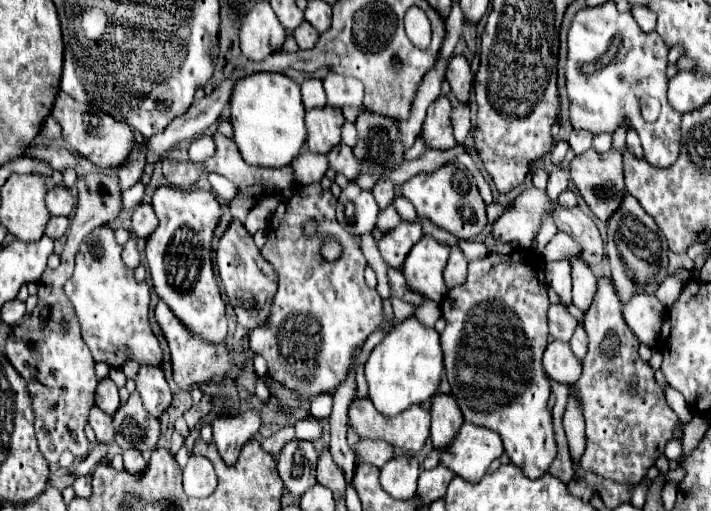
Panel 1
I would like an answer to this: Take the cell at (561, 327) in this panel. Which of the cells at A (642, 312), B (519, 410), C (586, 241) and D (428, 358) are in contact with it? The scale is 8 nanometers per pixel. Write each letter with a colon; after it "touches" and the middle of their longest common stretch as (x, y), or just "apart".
A: apart
B: touches (547, 322)
C: apart
D: apart

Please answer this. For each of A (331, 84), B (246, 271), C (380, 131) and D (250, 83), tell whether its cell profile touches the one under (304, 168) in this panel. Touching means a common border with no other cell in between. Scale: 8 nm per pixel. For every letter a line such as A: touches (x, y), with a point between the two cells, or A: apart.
A: apart
B: apart
C: apart
D: touches (297, 156)

